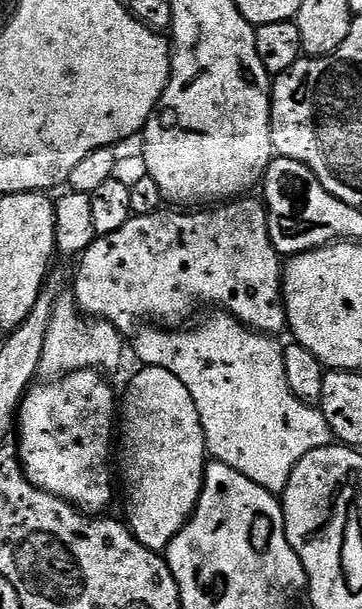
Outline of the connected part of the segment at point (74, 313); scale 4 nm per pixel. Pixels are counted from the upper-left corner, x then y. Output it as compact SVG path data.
M63 292L53 303L51 323L48 324L47 337L43 344L43 355L40 356L38 377L42 381L56 381L75 371L101 369L115 371L123 362L124 335L110 322L101 319L87 319L77 307L74 295Z

